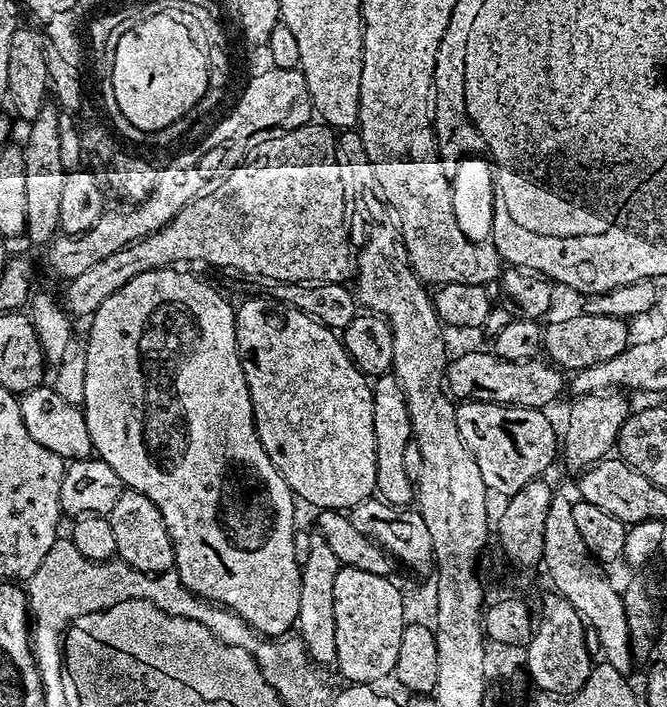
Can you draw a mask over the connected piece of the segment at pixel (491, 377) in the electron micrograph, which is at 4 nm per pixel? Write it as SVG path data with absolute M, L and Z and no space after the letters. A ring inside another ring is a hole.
M488 350L468 353L447 365L446 388L460 402L481 400L491 404L515 404L517 408L544 410L554 402L561 386L562 372L555 364L541 360L533 358L522 362L510 362L499 360Z

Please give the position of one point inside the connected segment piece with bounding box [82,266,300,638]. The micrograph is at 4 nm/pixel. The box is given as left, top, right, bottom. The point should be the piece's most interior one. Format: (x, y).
(167, 406)

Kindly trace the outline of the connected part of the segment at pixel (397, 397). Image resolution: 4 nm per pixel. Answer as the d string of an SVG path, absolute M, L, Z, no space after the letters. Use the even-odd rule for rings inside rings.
M395 375L375 377L372 384L374 406L374 454L376 455L376 491L379 499L393 504L395 508L407 508L414 500L414 482L406 474L406 446L413 443L408 403L400 381Z

